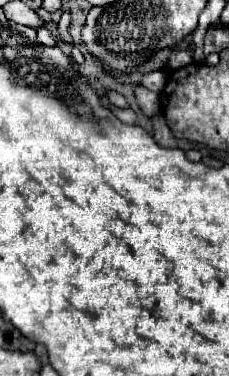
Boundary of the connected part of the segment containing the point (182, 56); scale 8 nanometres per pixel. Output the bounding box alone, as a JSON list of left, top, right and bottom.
[168,49,192,69]

